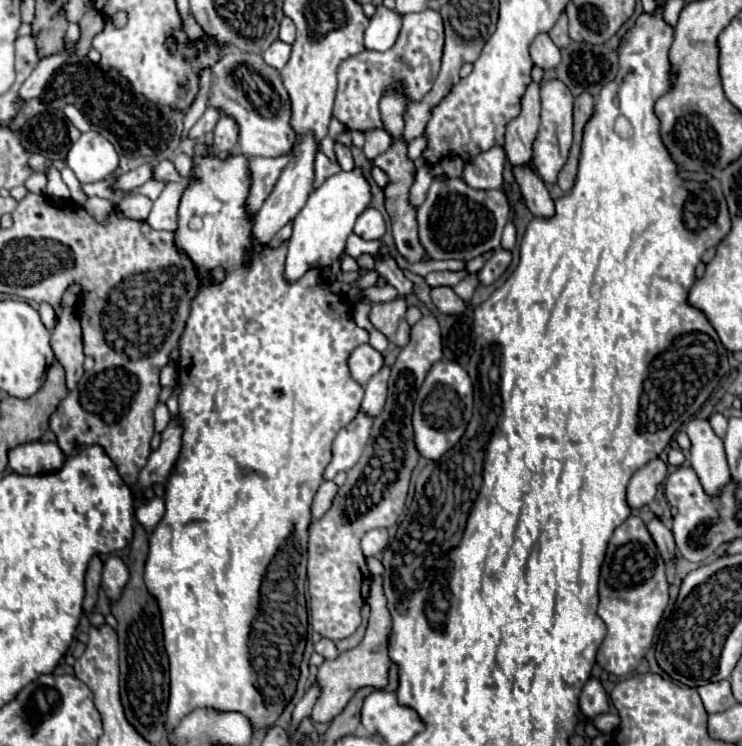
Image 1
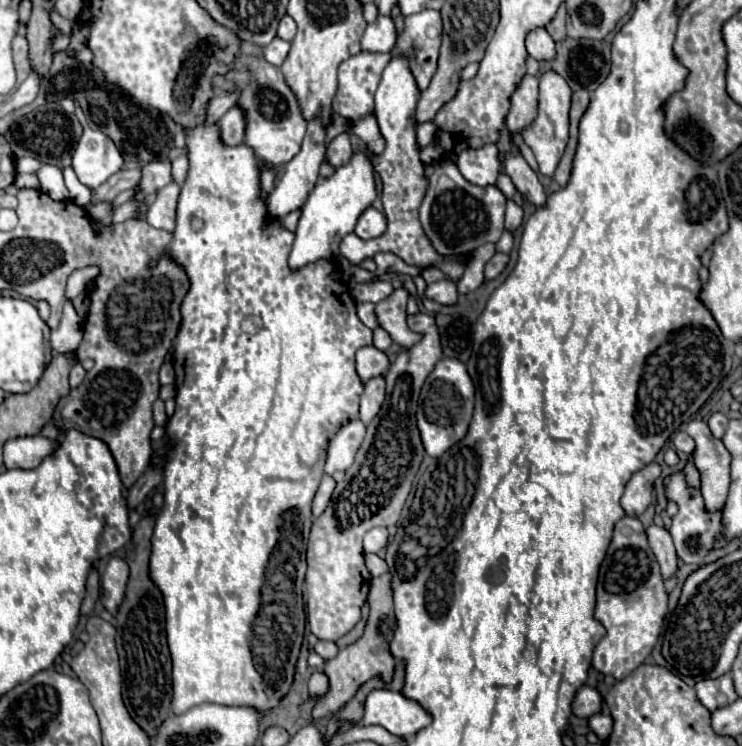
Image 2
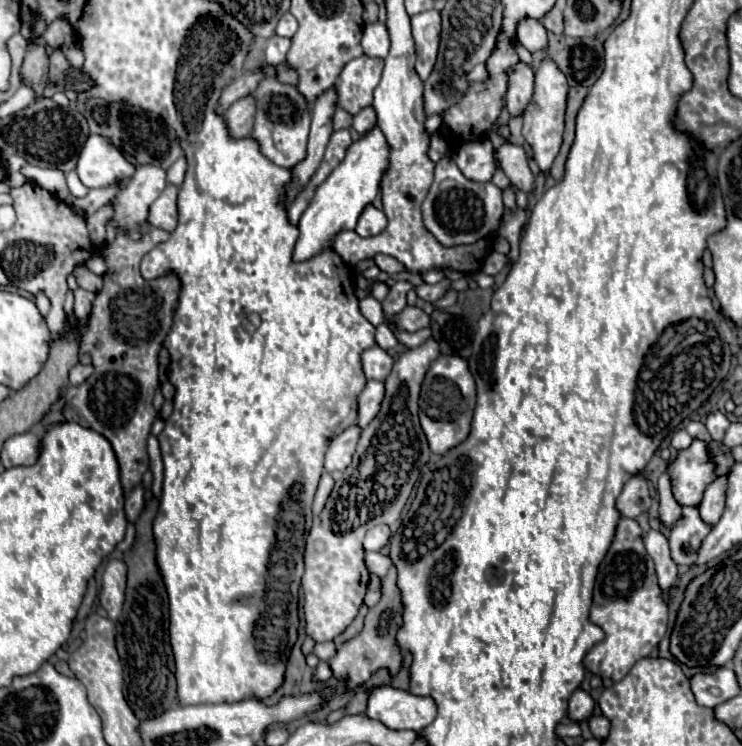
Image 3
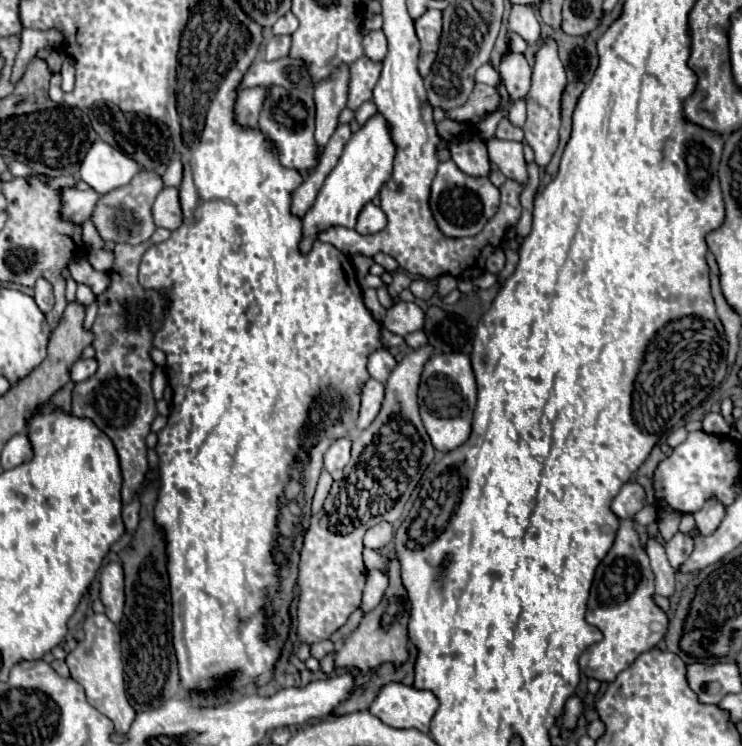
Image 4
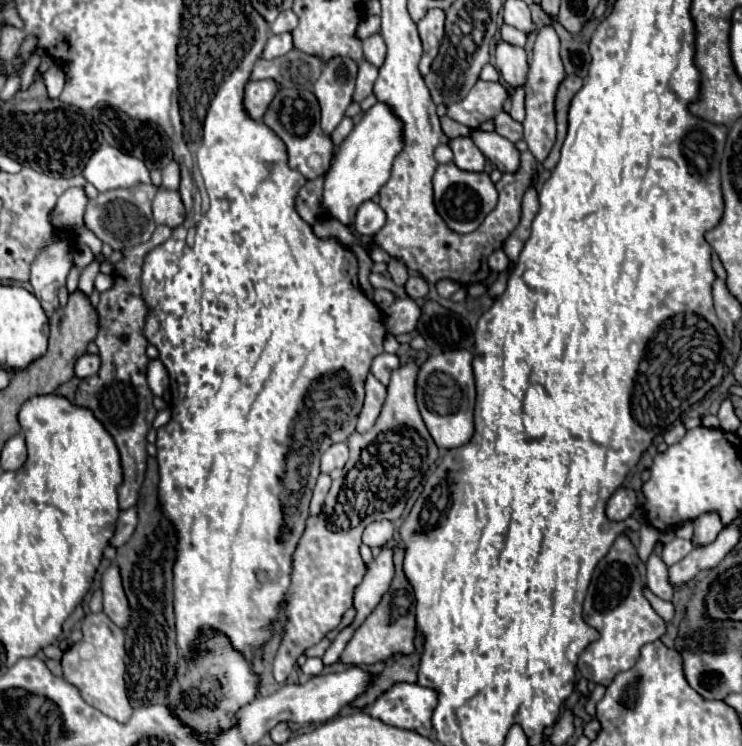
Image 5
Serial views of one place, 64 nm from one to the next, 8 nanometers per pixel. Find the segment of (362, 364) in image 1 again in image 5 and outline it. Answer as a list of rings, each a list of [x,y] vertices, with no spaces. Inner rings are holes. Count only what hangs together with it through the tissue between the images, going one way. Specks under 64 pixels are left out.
[[[378,354],[374,360],[372,360],[372,368],[370,368],[370,372],[386,386],[388,384],[388,380],[390,380],[390,374],[392,374],[392,370],[396,370],[400,366],[400,360],[398,360],[398,356],[396,354]]]

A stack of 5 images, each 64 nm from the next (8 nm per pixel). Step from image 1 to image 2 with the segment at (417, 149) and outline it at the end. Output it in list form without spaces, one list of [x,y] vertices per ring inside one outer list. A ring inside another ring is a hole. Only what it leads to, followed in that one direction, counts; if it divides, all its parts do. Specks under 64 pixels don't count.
[[[425,122],[424,124],[420,124],[417,129],[417,145],[419,149],[426,147],[428,144],[432,142],[432,139],[435,137],[436,126],[432,122]]]

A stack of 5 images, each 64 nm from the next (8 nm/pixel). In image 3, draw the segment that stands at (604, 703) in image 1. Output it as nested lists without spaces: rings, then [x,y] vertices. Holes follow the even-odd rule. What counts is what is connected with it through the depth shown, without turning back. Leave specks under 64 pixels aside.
[[[578,688],[578,690],[572,694],[572,698],[570,698],[568,714],[570,714],[572,720],[586,720],[586,718],[592,716],[594,708],[596,708],[596,702],[594,702],[594,698],[590,696],[590,692]]]

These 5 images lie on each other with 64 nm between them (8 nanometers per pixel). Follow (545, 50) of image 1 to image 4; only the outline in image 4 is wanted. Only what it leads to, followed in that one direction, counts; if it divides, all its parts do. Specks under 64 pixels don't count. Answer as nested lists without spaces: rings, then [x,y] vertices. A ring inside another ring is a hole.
[[[516,6],[510,12],[510,30],[522,36],[528,44],[536,44],[542,40],[540,34],[540,22],[536,20],[536,14],[524,6]]]

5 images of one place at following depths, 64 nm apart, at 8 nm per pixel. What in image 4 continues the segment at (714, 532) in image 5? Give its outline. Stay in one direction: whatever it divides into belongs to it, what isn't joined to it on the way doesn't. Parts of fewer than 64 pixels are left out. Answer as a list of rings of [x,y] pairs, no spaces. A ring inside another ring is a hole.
[[[714,496],[708,498],[708,502],[694,514],[696,526],[698,526],[700,534],[704,534],[704,536],[712,534],[718,528],[718,524],[720,524],[722,518],[724,518],[724,506]]]

